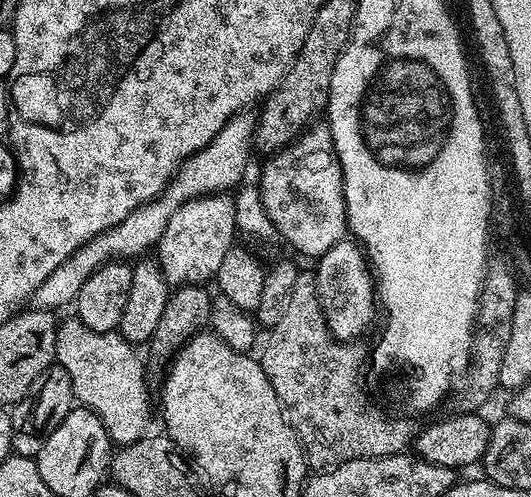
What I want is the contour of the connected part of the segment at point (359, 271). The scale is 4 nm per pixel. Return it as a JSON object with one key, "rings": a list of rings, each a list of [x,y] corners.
{"rings":[[[351,239],[338,241],[333,247],[329,247],[329,251],[325,251],[323,257],[318,258],[316,265],[319,266],[316,267],[315,273],[313,272],[313,280],[321,303],[321,311],[325,315],[329,331],[337,341],[344,343],[358,342],[360,340],[358,337],[370,327],[375,313],[377,317],[377,286],[362,248]]]}

